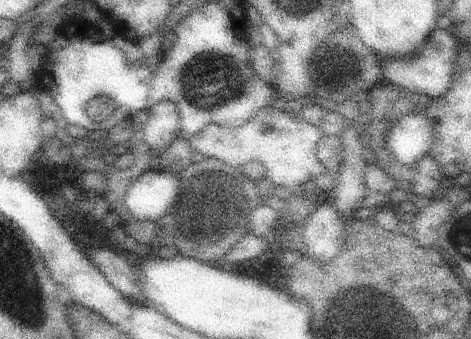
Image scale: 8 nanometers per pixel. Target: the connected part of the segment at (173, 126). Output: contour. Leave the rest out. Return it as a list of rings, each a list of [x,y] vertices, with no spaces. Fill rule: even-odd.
[[[161,100],[151,110],[147,110],[147,120],[141,130],[143,148],[153,148],[161,156],[179,136],[179,130],[181,130],[181,120],[177,106],[169,100]]]

